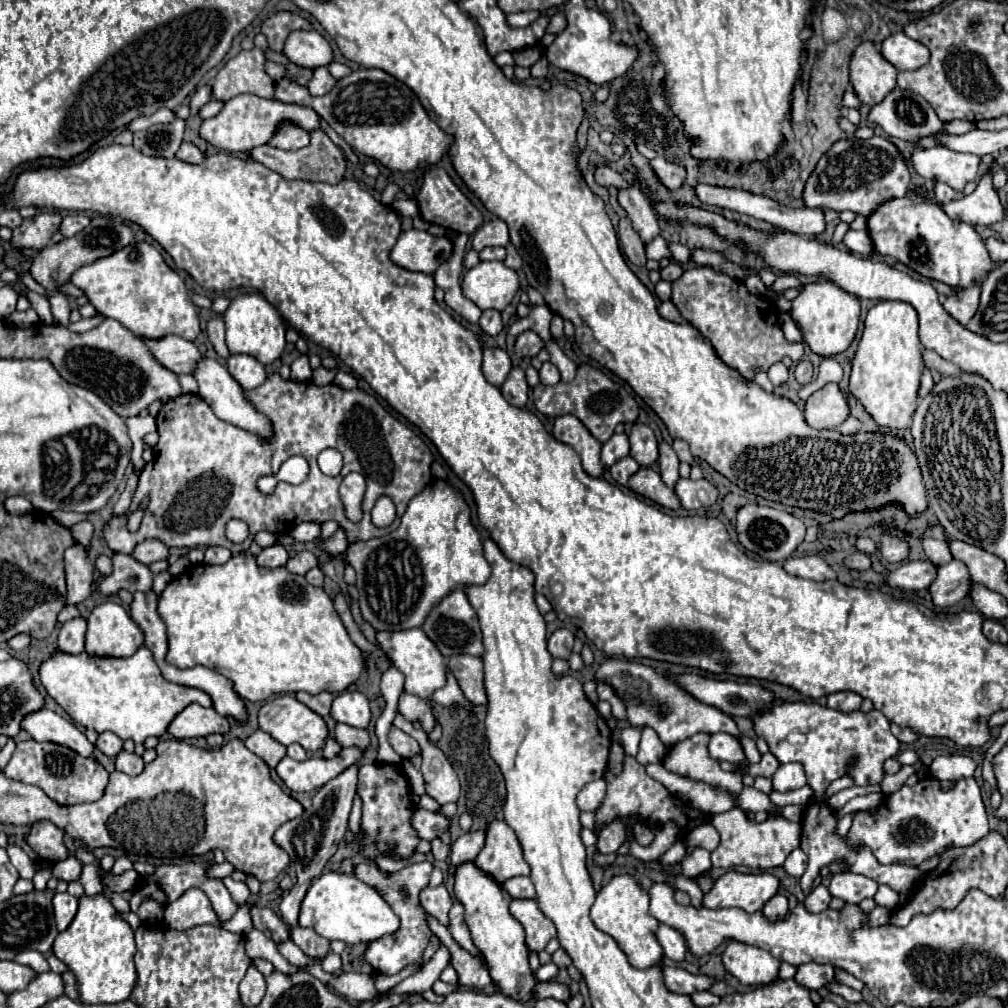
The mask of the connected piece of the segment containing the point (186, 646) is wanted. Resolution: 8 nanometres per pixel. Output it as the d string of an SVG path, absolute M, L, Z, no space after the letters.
M251 552L237 554L221 566L189 566L167 584L157 600L157 610L167 626L169 664L179 668L193 668L195 664L211 668L231 680L233 690L251 702L299 690L309 694L319 694L323 690L343 692L363 670L363 654L351 642L349 632L333 608L333 600L287 568L269 570L259 566Z

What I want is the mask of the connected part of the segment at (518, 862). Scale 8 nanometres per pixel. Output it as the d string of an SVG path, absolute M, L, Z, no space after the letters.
M493 820L487 824L483 852L477 854L473 864L499 884L513 876L529 874L529 864L523 858L517 834L505 820Z

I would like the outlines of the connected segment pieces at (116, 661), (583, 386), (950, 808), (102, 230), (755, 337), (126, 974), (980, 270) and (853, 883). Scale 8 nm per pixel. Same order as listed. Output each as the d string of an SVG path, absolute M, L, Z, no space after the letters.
M141 646L133 656L129 658L111 658L111 656L91 656L85 650L81 654L67 654L67 652L53 652L51 658L47 658L45 662L41 662L39 666L39 678L41 684L45 686L47 694L73 718L75 724L85 726L85 728L93 728L99 734L105 730L115 732L121 740L131 738L133 742L145 742L145 738L149 736L163 736L167 732L169 722L189 704L197 702L201 706L213 706L211 696L203 690L197 688L189 688L189 686L181 686L181 684L173 684L169 680L163 678L163 674L159 672L153 654L149 648Z
M587 364L579 366L577 376L571 382L557 382L555 386L545 386L545 384L535 386L533 400L537 410L547 416L553 416L553 418L561 414L577 416L593 434L593 438L599 440L601 444L605 444L613 436L613 430L619 422L623 424L637 422L637 416L639 416L639 406L633 400L633 396L625 388L615 384L611 378L607 378L601 370L591 368Z
M925 776L915 786L903 786L885 796L875 812L855 812L845 844L849 848L867 846L879 864L901 862L919 866L923 860L937 856L947 848L971 846L987 832L987 812L975 778L961 778L953 788L943 790L937 778Z
M95 216L91 220L91 224L87 228L83 228L83 232L61 240L59 244L49 244L47 248L43 248L37 258L31 262L31 276L43 284L49 292L49 302L51 302L51 312L53 312L53 322L59 326L69 326L69 302L67 298L59 292L59 284L67 282L71 272L75 272L75 268L81 268L83 264L89 264L91 260L109 256L111 252L117 252L119 248L127 246L133 242L133 232L131 228L121 220L121 218L111 218L111 216Z
M695 266L691 270L685 270L683 276L679 280L673 282L673 304L677 306L677 310L681 312L681 316L695 326L705 338L711 340L715 354L721 358L723 364L727 364L729 368L737 370L745 380L753 380L757 370L767 372L773 364L781 362L783 358L791 358L791 360L801 360L803 358L803 342L789 342L777 322L779 316L779 308L773 302L773 298L769 296L759 296L759 294L751 294L745 286L743 280L731 278L725 272L719 272L711 266Z
M103 894L95 898L83 896L79 900L77 916L73 918L71 926L55 938L53 954L75 974L79 1002L83 1004L123 1002L131 996L137 984L137 970L133 964L133 930Z
M925 186L907 192L903 198L891 198L879 204L867 216L867 230L875 252L891 256L915 272L949 286L967 288L973 282L981 282L993 268L993 260L975 228L967 222L951 220L937 202L929 200Z
M841 872L831 878L829 892L837 898L843 898L847 904L859 904L865 898L873 898L877 884L871 878L859 876L855 872Z

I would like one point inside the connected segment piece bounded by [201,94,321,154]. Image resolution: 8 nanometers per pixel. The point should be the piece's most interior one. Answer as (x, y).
(247, 121)

